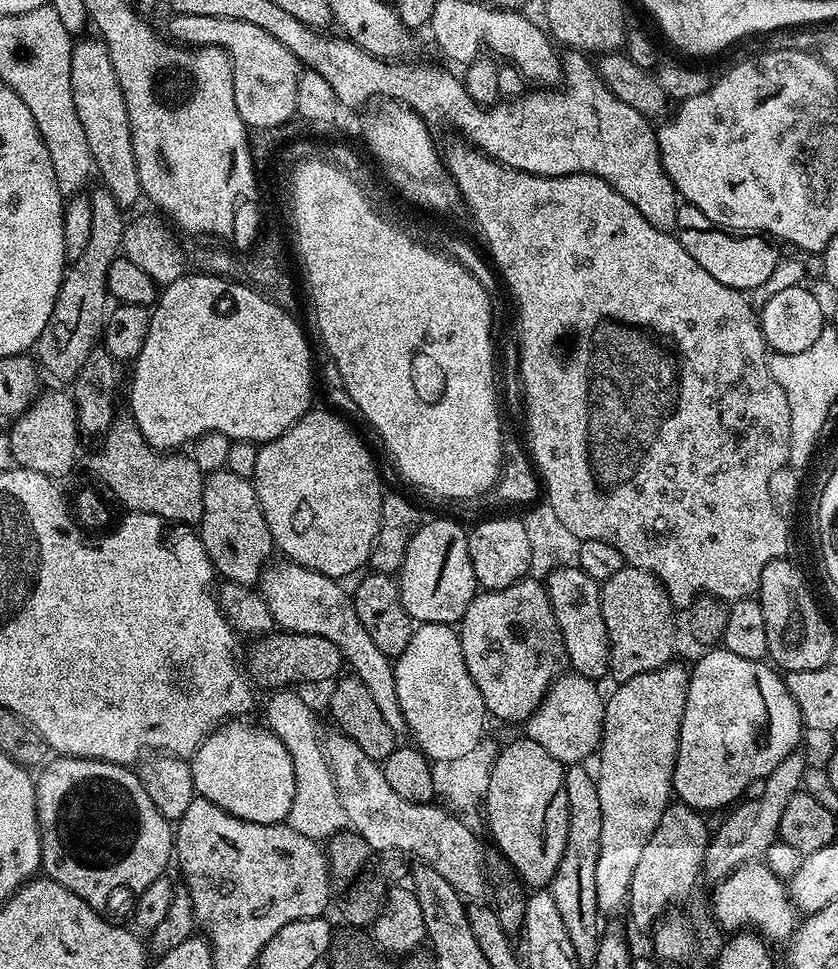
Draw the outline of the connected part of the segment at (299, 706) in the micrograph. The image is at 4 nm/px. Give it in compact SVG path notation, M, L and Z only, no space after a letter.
M291 687L282 688L271 693L268 709L264 716L267 727L290 750L294 762L294 802L288 811L286 821L288 827L298 830L298 834L306 834L306 838L317 842L327 841L337 832L345 831L349 827L346 810L342 810L342 802L338 798L336 783L328 765L325 745L320 744L320 728L316 725L316 718L312 708L299 696L299 691Z

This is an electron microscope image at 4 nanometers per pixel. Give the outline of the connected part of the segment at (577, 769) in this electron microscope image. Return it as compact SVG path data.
M577 763L567 765L564 769L568 803L566 850L562 854L562 862L558 862L558 870L553 874L550 885L552 897L558 906L558 914L562 914L562 922L566 922L566 930L577 950L584 950L591 942L592 919L597 919L598 916L594 872L598 870L598 850L602 838L602 802L598 802L596 776L584 768L586 767L583 763Z

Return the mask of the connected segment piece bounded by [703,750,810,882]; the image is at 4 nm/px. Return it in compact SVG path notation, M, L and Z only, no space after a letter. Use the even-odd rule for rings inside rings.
M803 751L791 752L763 781L760 793L753 800L745 799L737 803L727 813L724 825L713 831L710 836L710 843L704 855L703 871L712 882L719 882L729 872L739 868L745 862L756 862L772 843L777 843L780 830L780 819L786 810L792 796L801 791L804 783L804 771L810 766L809 761L804 761ZM733 811L733 812L732 812ZM732 812L732 813L731 813Z

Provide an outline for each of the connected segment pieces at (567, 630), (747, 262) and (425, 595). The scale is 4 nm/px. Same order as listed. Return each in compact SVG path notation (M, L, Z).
M556 566L546 579L548 597L558 618L558 630L562 630L564 654L571 671L585 678L599 681L599 676L609 675L608 659L611 658L608 645L606 622L602 622L600 584L590 574L577 567Z
M684 215L679 217L678 239L680 245L692 255L694 262L698 262L702 270L706 270L706 274L718 278L718 282L726 286L741 290L758 289L762 282L766 282L766 278L770 278L770 274L774 274L778 255L776 256L775 248L777 245L771 239L760 234L733 234L731 231L717 230L712 226L700 228L701 221L696 220Z
M452 520L421 523L406 546L398 573L400 597L406 614L420 624L455 625L466 614L466 606L478 594L478 581L470 562L468 532Z

